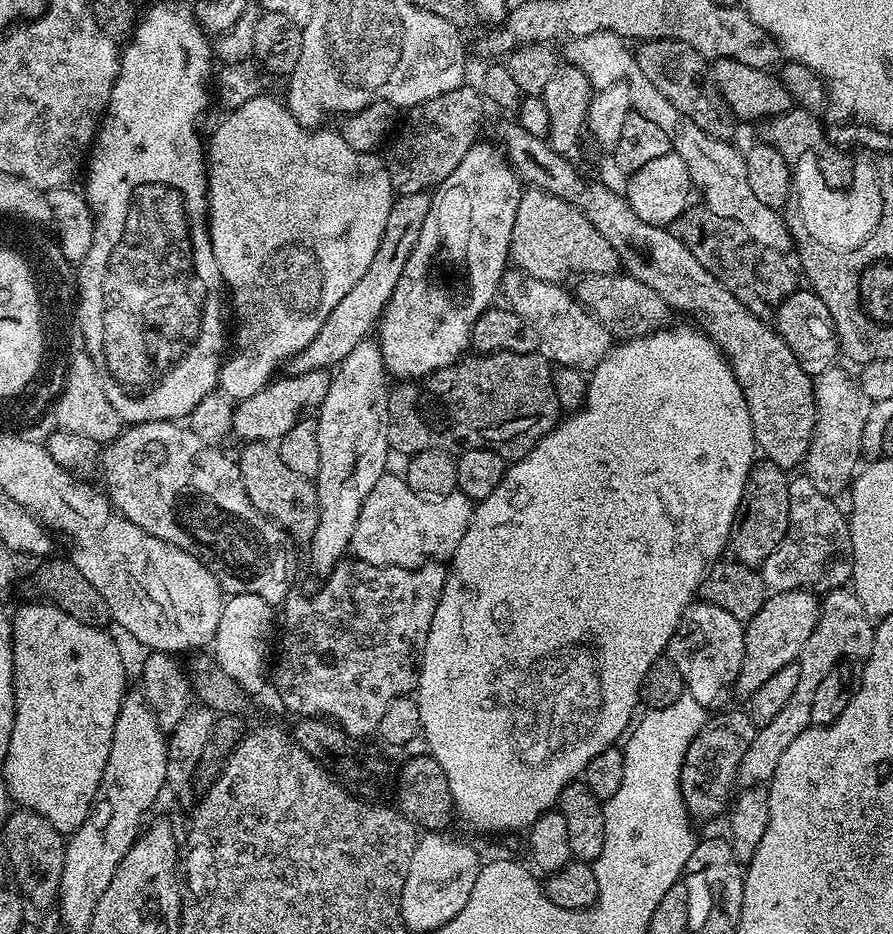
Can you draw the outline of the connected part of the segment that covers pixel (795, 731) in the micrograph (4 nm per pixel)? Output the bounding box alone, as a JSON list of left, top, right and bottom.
[735,590,876,786]

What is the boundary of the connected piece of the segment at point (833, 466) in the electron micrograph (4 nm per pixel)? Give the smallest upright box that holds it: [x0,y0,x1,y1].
[802,366,869,498]

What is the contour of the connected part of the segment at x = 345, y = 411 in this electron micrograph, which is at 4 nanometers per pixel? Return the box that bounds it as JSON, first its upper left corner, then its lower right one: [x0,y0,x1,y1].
[308,338,390,570]

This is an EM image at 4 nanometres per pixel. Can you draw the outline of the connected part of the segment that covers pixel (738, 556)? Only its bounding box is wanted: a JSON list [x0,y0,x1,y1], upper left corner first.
[730,458,790,569]

